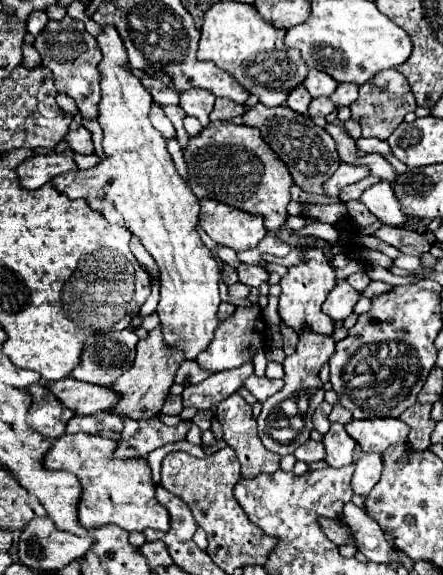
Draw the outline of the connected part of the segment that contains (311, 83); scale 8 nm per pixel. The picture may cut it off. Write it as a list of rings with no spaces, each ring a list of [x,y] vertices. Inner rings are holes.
[[[310,70],[304,80],[304,86],[312,98],[318,98],[318,96],[330,96],[336,90],[338,82],[320,70]]]

